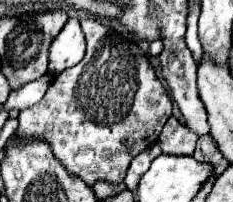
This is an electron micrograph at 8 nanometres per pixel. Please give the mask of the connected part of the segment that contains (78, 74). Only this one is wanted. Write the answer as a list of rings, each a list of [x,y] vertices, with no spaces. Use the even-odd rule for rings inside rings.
[[[82,17],[80,25],[88,43],[84,59],[56,75],[40,103],[20,111],[18,133],[42,135],[52,145],[54,155],[66,165],[66,169],[72,175],[84,179],[88,185],[94,185],[98,179],[120,183],[126,177],[130,161],[146,147],[156,143],[164,123],[172,115],[172,99],[168,97],[162,81],[156,77],[148,55],[138,47],[134,39],[118,35],[96,17]],[[76,95],[86,95],[86,111],[78,105]]]

